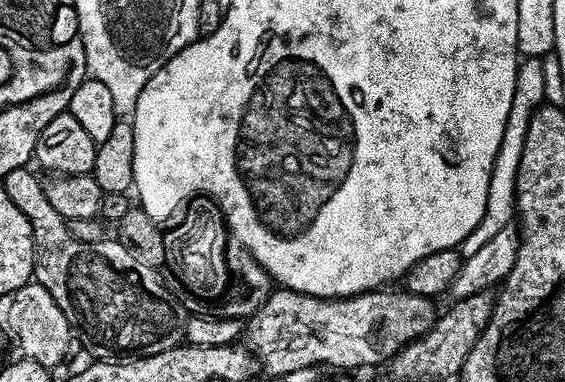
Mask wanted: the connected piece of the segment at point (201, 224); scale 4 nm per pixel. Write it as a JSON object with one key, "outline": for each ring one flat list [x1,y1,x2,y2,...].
{"outline":[[206,195,196,196,186,202,182,213,183,218,171,230,168,228,163,234,167,260,172,266,175,264,175,277,184,285,182,288,186,292,193,294,194,297,202,301,214,302,228,292,227,281,229,285,229,274,227,271,227,260,225,259,225,247,227,246,229,230,226,220,218,203]]}

